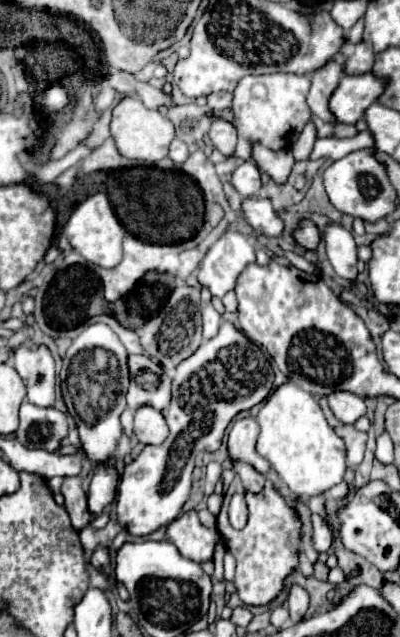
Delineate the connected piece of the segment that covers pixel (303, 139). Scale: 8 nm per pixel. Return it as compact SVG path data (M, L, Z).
M307 123L307 125L303 127L303 131L299 133L295 145L291 145L291 151L293 151L295 161L305 161L305 159L309 159L315 139L317 139L315 127L313 127L313 123Z

